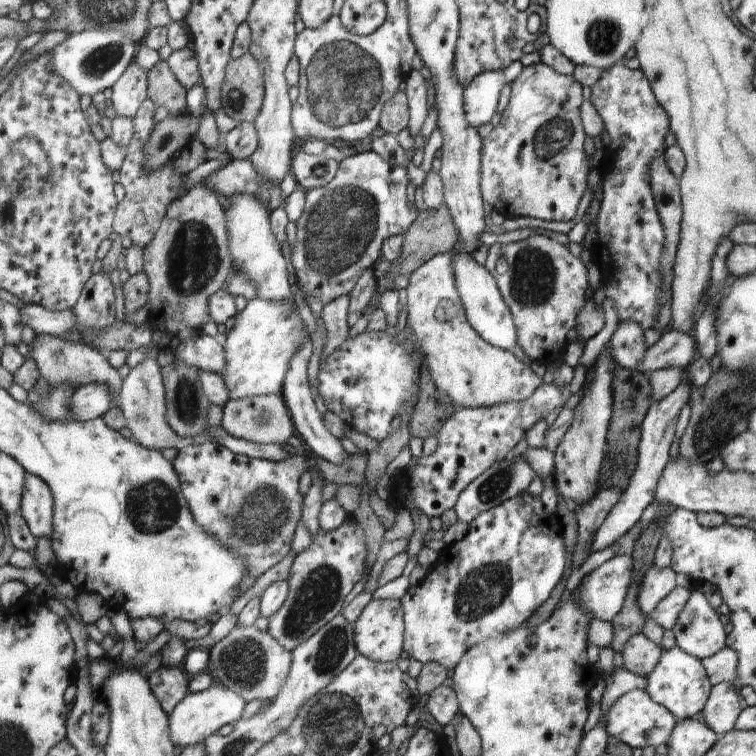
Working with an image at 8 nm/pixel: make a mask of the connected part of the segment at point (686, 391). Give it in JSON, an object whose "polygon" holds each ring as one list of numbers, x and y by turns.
{"polygon":[[685,374,683,382,666,399,651,403,641,424,640,442,638,442,637,450,638,458,636,458,637,462,634,474,632,474,632,478,628,482,628,488,622,492,618,504,606,516,604,522,602,522,602,526,596,530,592,546,590,546,591,553,600,552,608,548,620,537,624,536,640,520,644,510,654,500,654,493,656,492,660,476,662,476,662,471,672,458,670,456,670,449,674,440,679,412,687,405,688,396,690,396,690,390,692,389,693,386,690,384,688,375]]}

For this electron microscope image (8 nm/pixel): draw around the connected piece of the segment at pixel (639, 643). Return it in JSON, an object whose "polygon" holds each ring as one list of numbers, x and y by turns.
{"polygon":[[640,632,632,636,622,650,624,669,646,678,658,666,662,654,662,647]]}

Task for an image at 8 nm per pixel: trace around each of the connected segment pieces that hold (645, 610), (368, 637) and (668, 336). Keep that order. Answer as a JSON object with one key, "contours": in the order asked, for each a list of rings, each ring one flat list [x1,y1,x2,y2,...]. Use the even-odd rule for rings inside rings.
{"contours":[[[652,564,644,574,644,580,640,584,638,598,636,598,642,614,648,615,654,611,659,603,675,590,674,586,676,586,676,573,672,567,656,568]],[[372,599,353,624,356,650,376,662,394,662,402,654,400,600]],[[670,328,662,332,660,339,648,347,640,366,635,370,646,376,665,368,681,368,686,371,698,358,697,353,694,337]]]}

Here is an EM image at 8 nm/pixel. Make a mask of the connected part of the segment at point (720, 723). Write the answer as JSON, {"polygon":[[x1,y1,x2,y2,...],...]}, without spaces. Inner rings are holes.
{"polygon":[[718,683,711,688,711,696,700,718,717,734,726,734,734,729,738,715,742,711,739,692,732,683]]}

